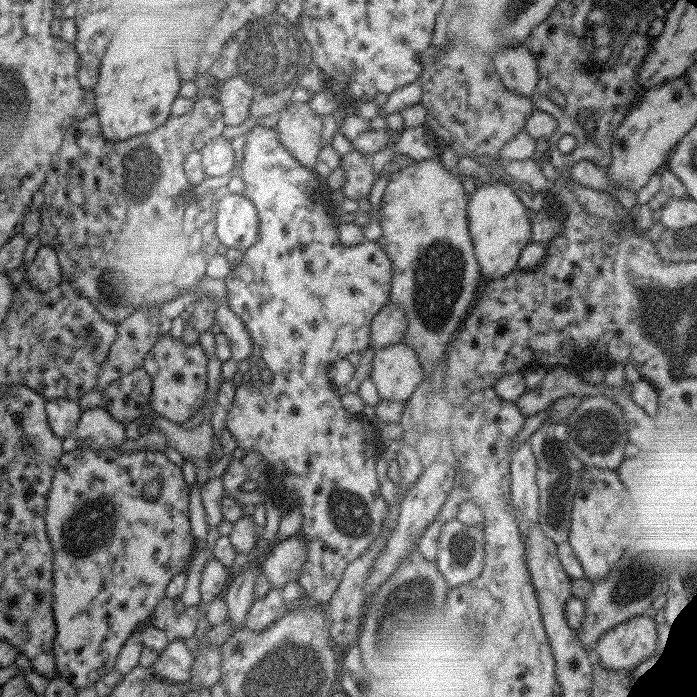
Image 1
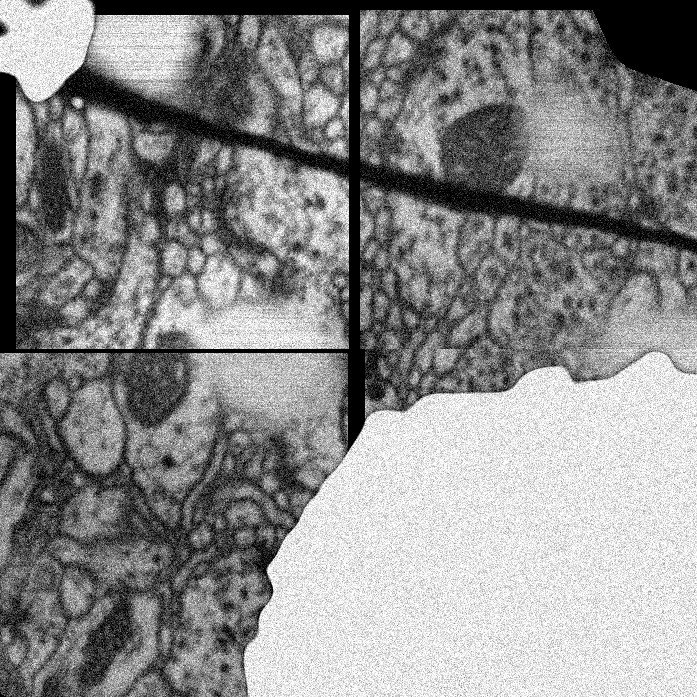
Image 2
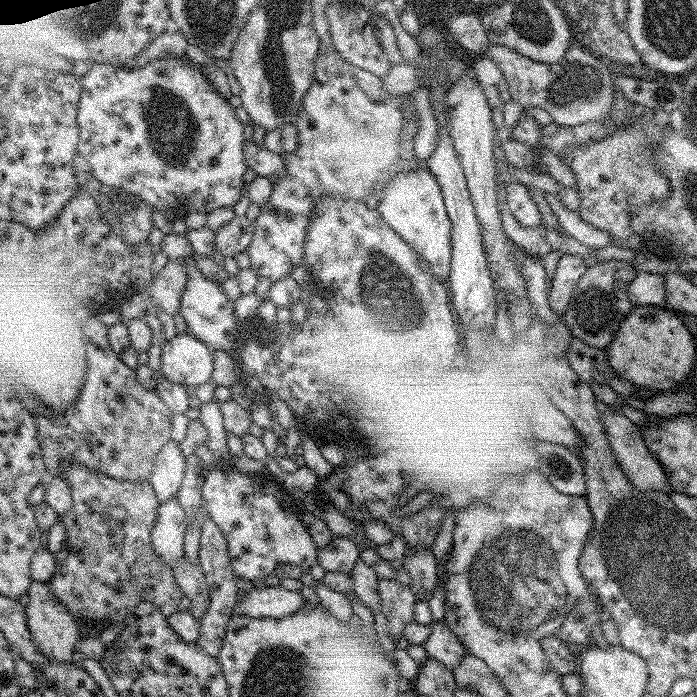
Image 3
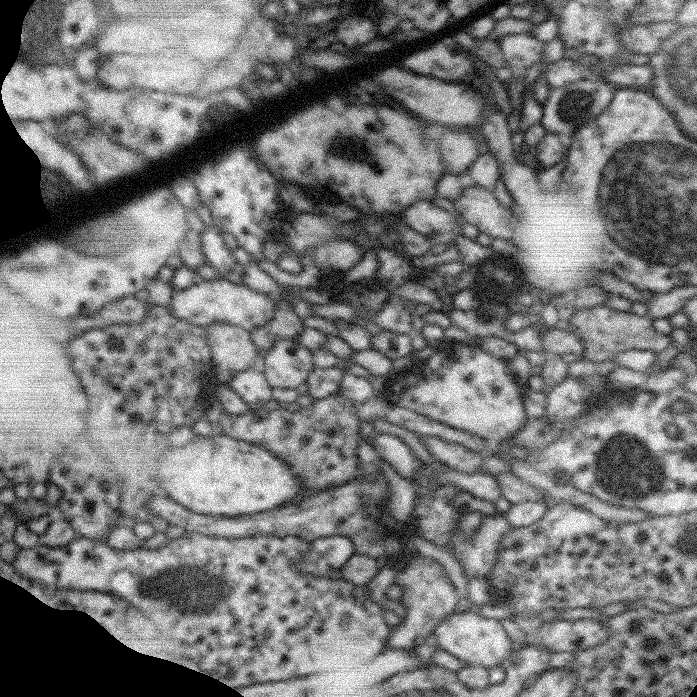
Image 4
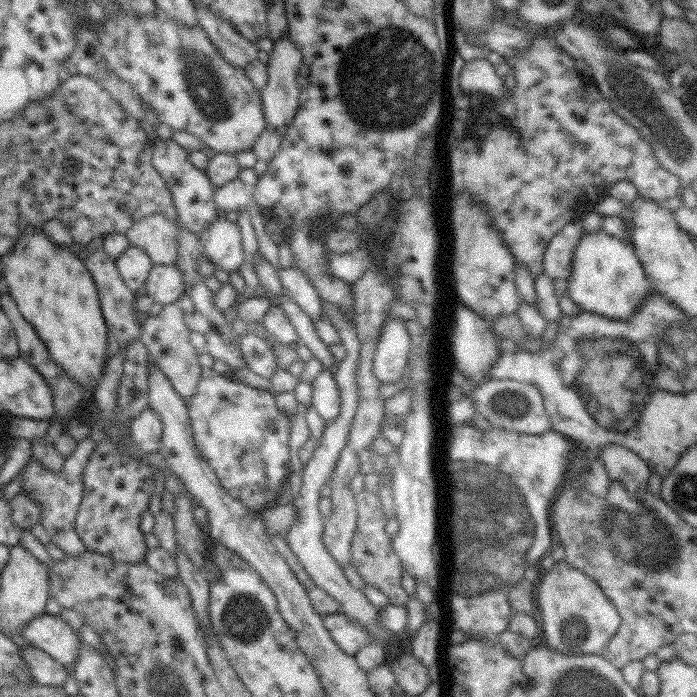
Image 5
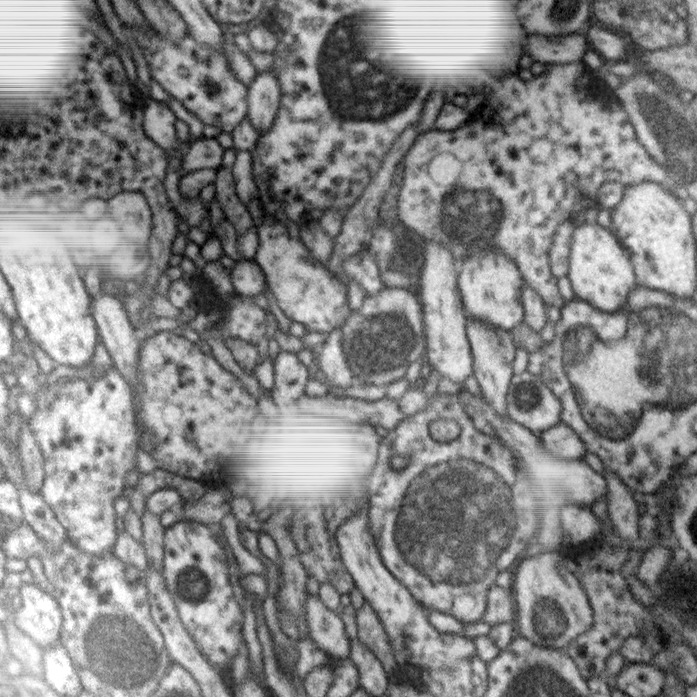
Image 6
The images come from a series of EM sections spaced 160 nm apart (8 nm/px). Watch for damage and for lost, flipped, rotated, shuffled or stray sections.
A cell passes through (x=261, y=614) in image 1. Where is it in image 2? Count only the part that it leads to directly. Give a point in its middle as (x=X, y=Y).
(x=329, y=41)

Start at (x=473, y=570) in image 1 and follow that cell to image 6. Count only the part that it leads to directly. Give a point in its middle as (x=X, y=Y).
(x=532, y=403)

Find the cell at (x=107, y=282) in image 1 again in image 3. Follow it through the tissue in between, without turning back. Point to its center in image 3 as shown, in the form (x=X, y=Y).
(x=117, y=427)

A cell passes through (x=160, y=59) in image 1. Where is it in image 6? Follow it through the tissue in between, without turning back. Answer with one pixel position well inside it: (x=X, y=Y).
(x=52, y=305)

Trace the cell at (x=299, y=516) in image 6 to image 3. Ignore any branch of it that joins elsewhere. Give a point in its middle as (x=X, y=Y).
(x=397, y=601)

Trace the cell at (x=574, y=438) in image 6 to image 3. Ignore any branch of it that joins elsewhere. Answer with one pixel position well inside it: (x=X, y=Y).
(x=513, y=575)

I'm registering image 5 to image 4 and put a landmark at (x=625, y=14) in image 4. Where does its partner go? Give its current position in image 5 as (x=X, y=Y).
(x=622, y=408)

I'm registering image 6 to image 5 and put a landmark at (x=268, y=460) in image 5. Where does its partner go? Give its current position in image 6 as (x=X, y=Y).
(x=226, y=435)

